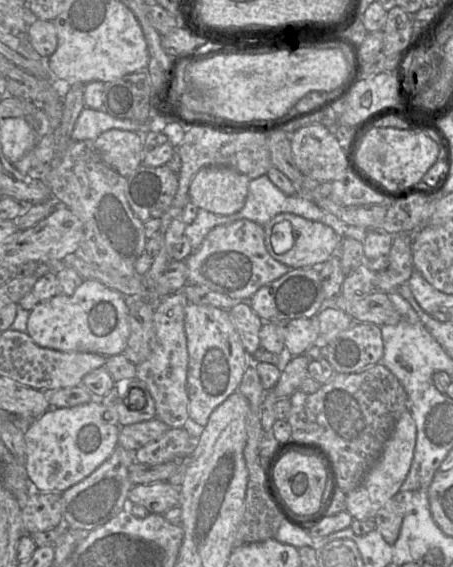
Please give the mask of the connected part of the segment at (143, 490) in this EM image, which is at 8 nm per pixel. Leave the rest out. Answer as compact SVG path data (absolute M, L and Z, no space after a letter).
M166 482L135 485L128 494L127 503L145 507L149 513L163 515L180 506L180 487Z

